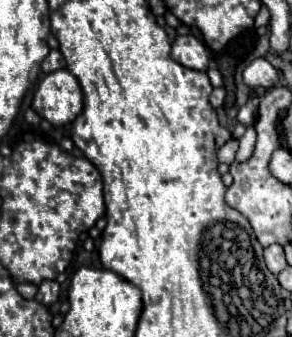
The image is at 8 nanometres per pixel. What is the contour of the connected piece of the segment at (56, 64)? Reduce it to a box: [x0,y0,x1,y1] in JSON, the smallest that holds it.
[41,51,65,73]

